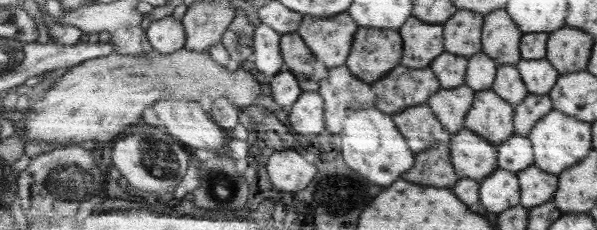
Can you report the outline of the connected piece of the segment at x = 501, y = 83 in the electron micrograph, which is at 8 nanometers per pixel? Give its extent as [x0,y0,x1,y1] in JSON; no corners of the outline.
[490,65,528,106]

